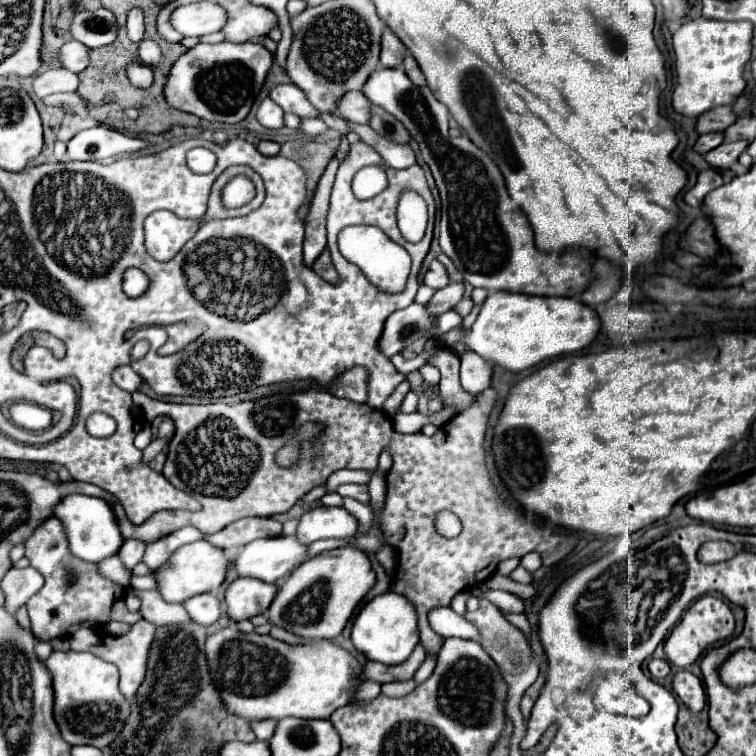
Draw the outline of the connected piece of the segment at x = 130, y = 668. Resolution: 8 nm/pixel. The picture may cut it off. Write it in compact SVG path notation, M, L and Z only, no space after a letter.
M138 620L124 636L106 636L100 646L92 646L90 652L106 662L112 662L120 670L120 690L126 698L134 698L142 678L146 676L146 654L154 640L156 624Z

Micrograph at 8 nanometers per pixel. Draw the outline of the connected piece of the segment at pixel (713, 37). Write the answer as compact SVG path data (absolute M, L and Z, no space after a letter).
M696 18L674 32L678 86L672 106L684 116L700 116L706 110L732 104L746 88L744 68L752 54L750 22L720 22Z

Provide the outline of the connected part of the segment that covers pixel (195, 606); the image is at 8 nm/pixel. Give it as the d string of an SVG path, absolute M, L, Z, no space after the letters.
M198 594L184 602L190 618L202 626L210 626L220 618L220 602L214 594Z

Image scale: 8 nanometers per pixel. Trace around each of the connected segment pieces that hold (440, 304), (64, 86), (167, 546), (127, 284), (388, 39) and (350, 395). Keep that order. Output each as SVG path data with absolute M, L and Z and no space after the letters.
M450 282L446 288L440 288L434 292L432 300L428 302L428 310L432 316L440 316L448 310L452 310L464 294L464 284L462 282Z
M52 68L36 76L34 80L34 92L38 98L46 98L54 92L76 92L80 80L78 74L66 70L66 68Z
M186 526L186 528L180 528L176 532L172 532L170 536L164 536L152 544L146 546L146 552L144 552L144 564L148 564L150 570L158 570L162 568L166 562L170 562L170 556L174 554L174 550L178 550L180 546L184 544L190 544L190 542L198 542L198 540L204 540L206 534L200 532L198 528L194 526Z
M136 268L126 270L126 274L124 274L124 292L130 298L142 296L148 290L148 286L150 286L150 278L142 270L136 270Z
M388 28L382 36L382 54L380 54L380 64L384 68L394 68L394 66L400 66L402 60L404 60L404 54L406 54L406 48L402 46L402 42L398 40L396 34L392 34Z
M354 366L340 378L336 378L336 382L328 390L338 398L364 404L368 398L368 370L362 366Z

